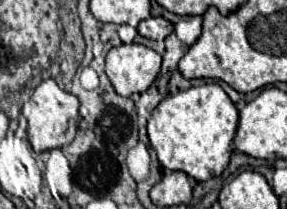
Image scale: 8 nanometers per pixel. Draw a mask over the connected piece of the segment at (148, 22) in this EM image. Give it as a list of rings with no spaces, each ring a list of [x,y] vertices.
[[[149,17],[145,21],[139,23],[137,27],[141,31],[141,35],[145,35],[147,39],[155,39],[155,41],[163,41],[171,31],[173,31],[173,25],[163,19],[163,17]]]

